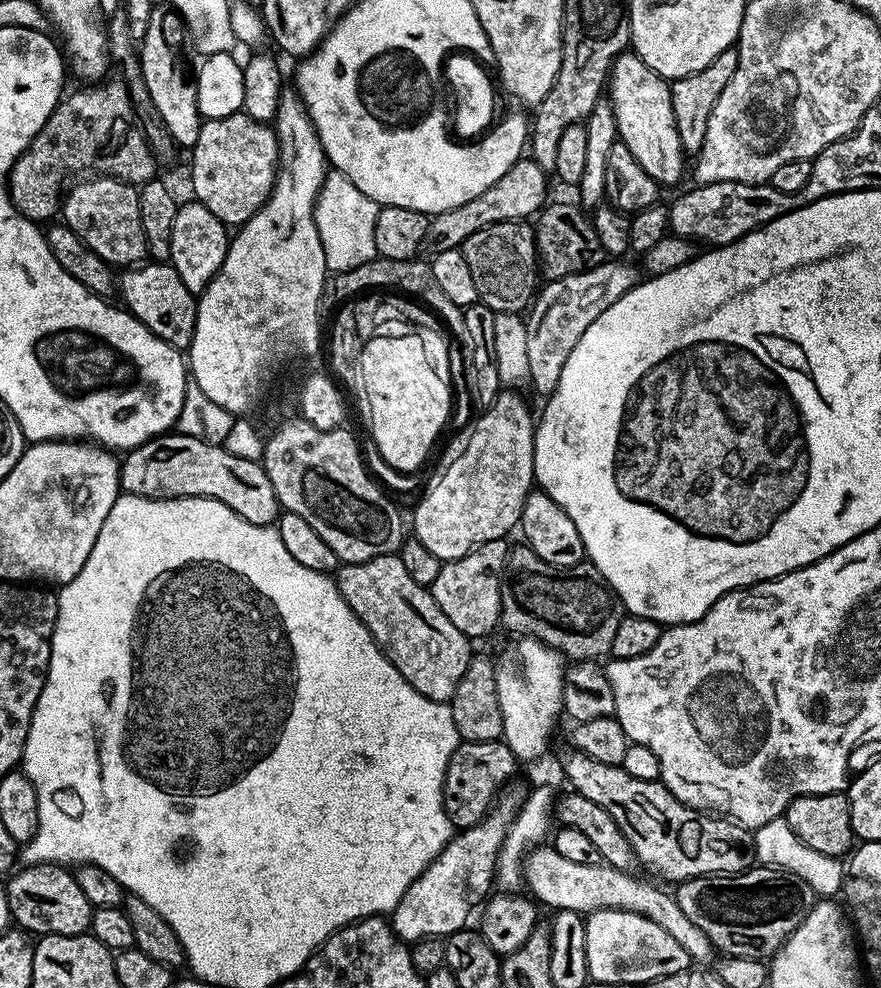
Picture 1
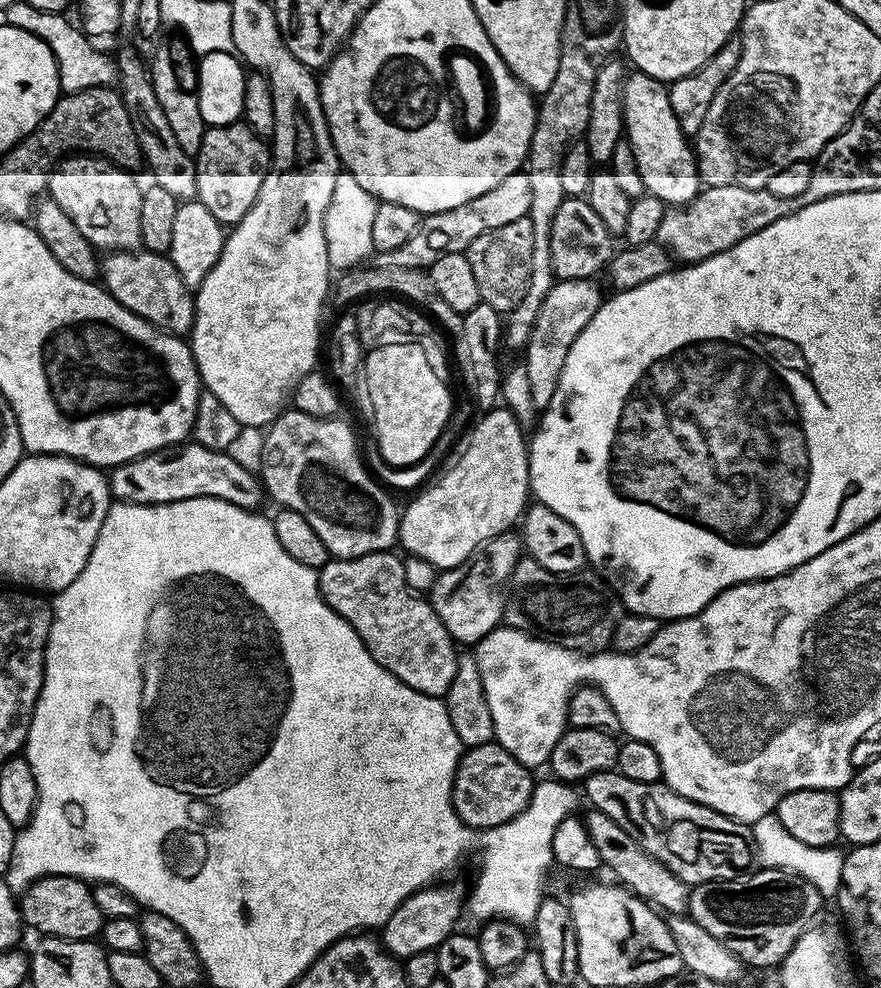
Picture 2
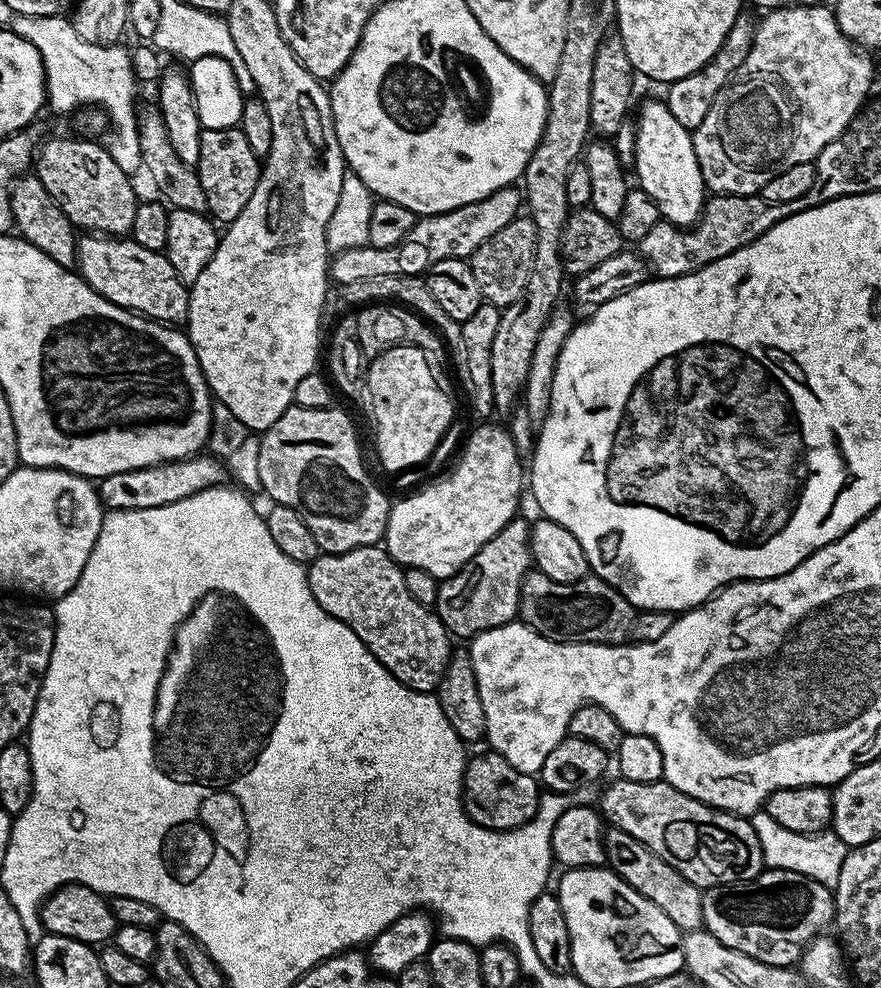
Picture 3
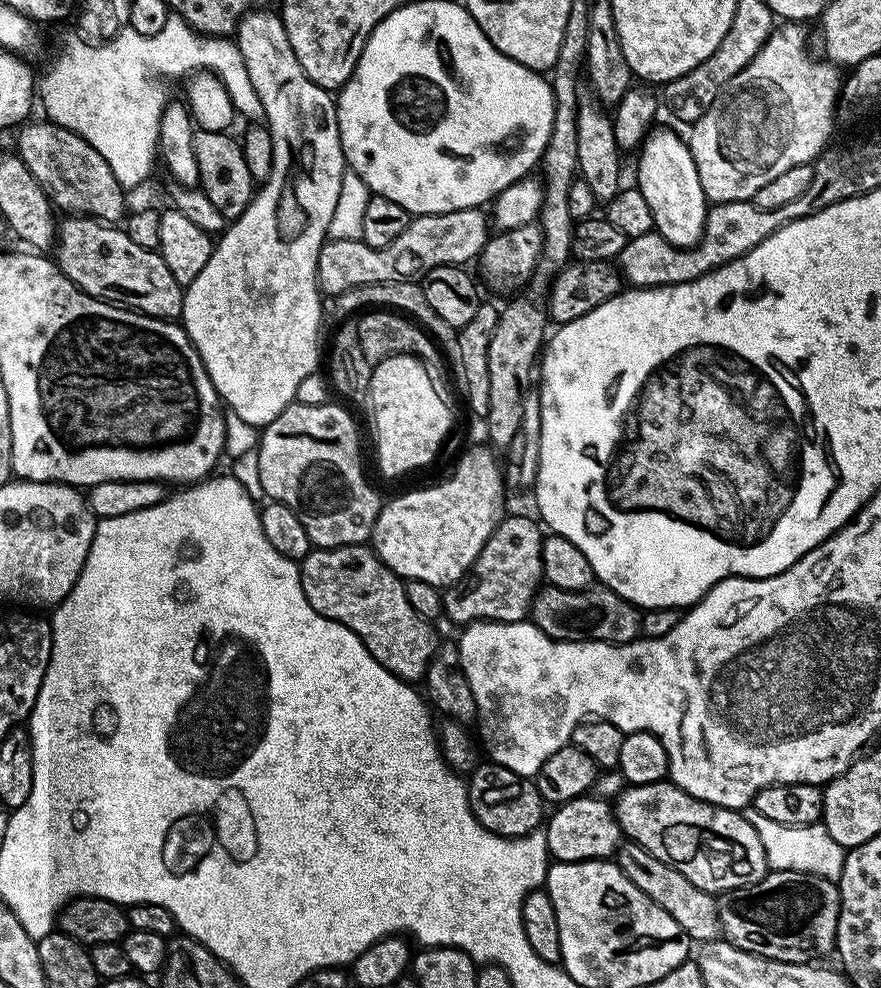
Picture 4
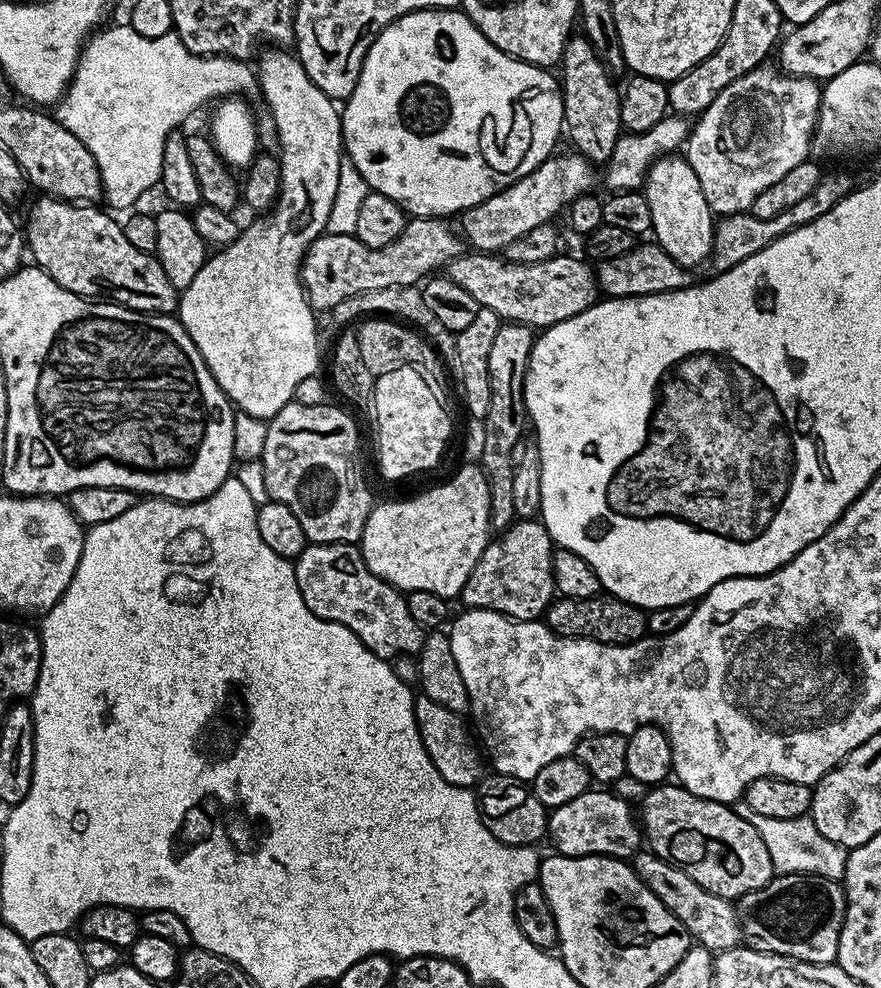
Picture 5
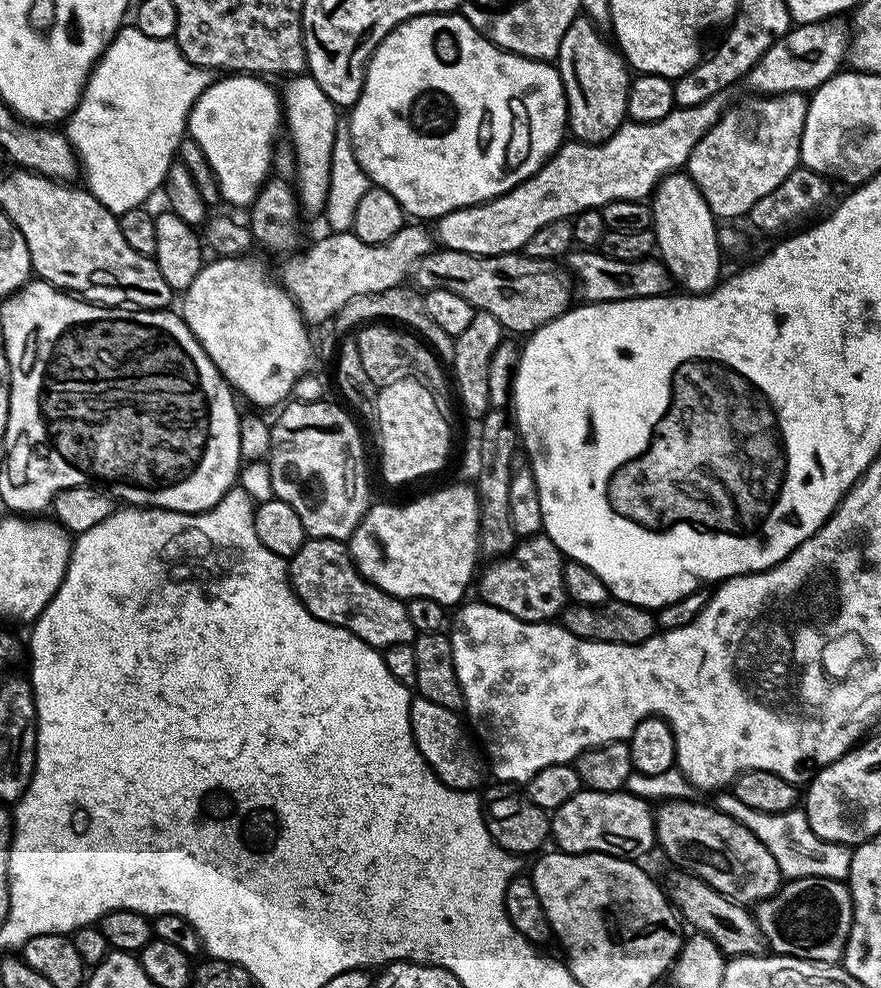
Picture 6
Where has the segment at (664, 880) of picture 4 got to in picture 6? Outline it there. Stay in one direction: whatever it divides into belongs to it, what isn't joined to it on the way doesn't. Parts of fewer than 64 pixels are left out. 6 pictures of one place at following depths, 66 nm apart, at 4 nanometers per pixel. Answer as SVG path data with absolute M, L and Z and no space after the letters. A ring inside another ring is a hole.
M684 870L676 873L666 883L666 895L672 902L681 921L689 929L706 934L722 950L725 957L759 956L765 951L764 935L756 924L755 915L745 905L718 894L704 880L699 880ZM681 871L681 872L680 872Z

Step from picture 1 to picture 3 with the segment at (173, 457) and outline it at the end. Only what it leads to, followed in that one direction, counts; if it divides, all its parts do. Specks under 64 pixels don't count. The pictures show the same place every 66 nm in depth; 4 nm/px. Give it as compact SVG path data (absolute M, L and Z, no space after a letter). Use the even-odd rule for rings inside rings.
M197 454L187 460L169 460L167 464L155 464L138 470L122 470L122 474L110 474L99 481L100 503L105 509L117 512L170 506L170 502L190 498L196 492L221 487L225 483L224 476L225 465L211 454Z

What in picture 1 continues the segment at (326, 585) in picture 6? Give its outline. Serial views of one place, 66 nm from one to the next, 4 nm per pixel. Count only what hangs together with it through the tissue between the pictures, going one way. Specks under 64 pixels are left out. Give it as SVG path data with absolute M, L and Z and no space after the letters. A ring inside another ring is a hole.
M399 555L379 556L366 562L344 564L334 573L336 589L342 598L358 614L358 618L370 630L384 657L392 663L422 694L431 700L451 701L466 666L474 655L473 641L442 614L438 602L425 585L414 582Z

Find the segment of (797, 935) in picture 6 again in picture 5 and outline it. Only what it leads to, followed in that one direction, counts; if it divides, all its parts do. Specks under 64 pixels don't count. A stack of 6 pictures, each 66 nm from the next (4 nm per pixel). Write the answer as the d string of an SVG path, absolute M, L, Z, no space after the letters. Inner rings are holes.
M786 872L773 875L766 886L739 897L734 904L740 923L740 935L747 947L807 964L835 964L838 938L842 938L842 922L846 914L846 898L841 881L821 876L808 876L804 872Z

